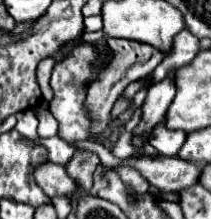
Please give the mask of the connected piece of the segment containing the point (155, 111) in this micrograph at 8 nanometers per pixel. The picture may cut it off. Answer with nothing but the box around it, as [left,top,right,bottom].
[134,69,176,135]

